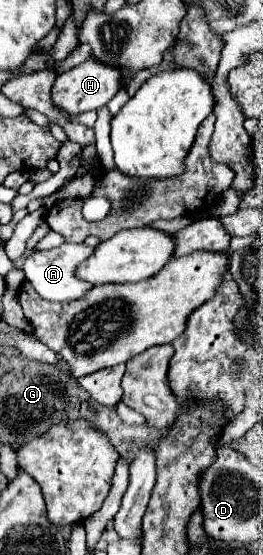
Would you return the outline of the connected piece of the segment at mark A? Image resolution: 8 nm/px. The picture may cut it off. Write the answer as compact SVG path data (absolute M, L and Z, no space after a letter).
M63 243L57 249L29 253L23 263L23 271L25 271L25 277L31 281L31 285L43 299L75 301L75 299L81 299L83 295L87 295L87 291L91 291L91 287L93 287L87 281L79 281L79 277L75 275L75 267L79 267L79 263L87 261L91 257L91 253L93 253L93 247L89 247L85 243Z

